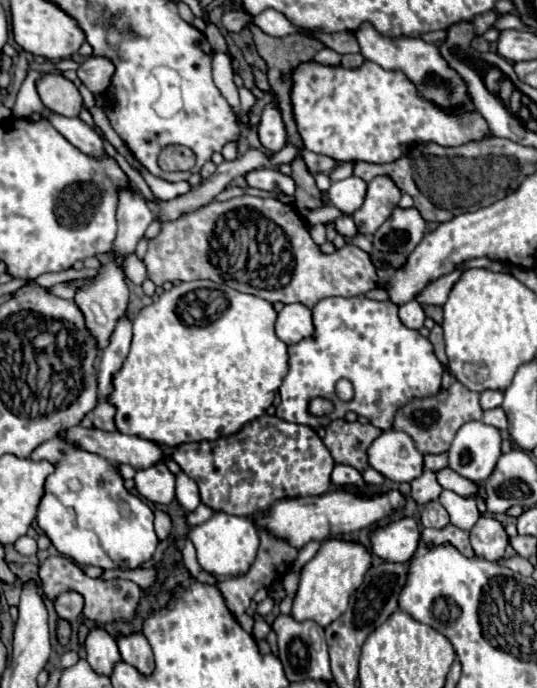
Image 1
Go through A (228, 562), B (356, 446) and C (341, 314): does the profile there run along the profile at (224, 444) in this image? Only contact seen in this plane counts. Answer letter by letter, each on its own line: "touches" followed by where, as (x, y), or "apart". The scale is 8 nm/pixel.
A: touches (233, 514)
B: touches (328, 451)
C: touches (295, 423)

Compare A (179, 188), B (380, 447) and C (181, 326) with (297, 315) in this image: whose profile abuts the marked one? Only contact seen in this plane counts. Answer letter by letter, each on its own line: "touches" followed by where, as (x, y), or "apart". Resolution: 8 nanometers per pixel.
A: apart
B: apart
C: touches (275, 331)

